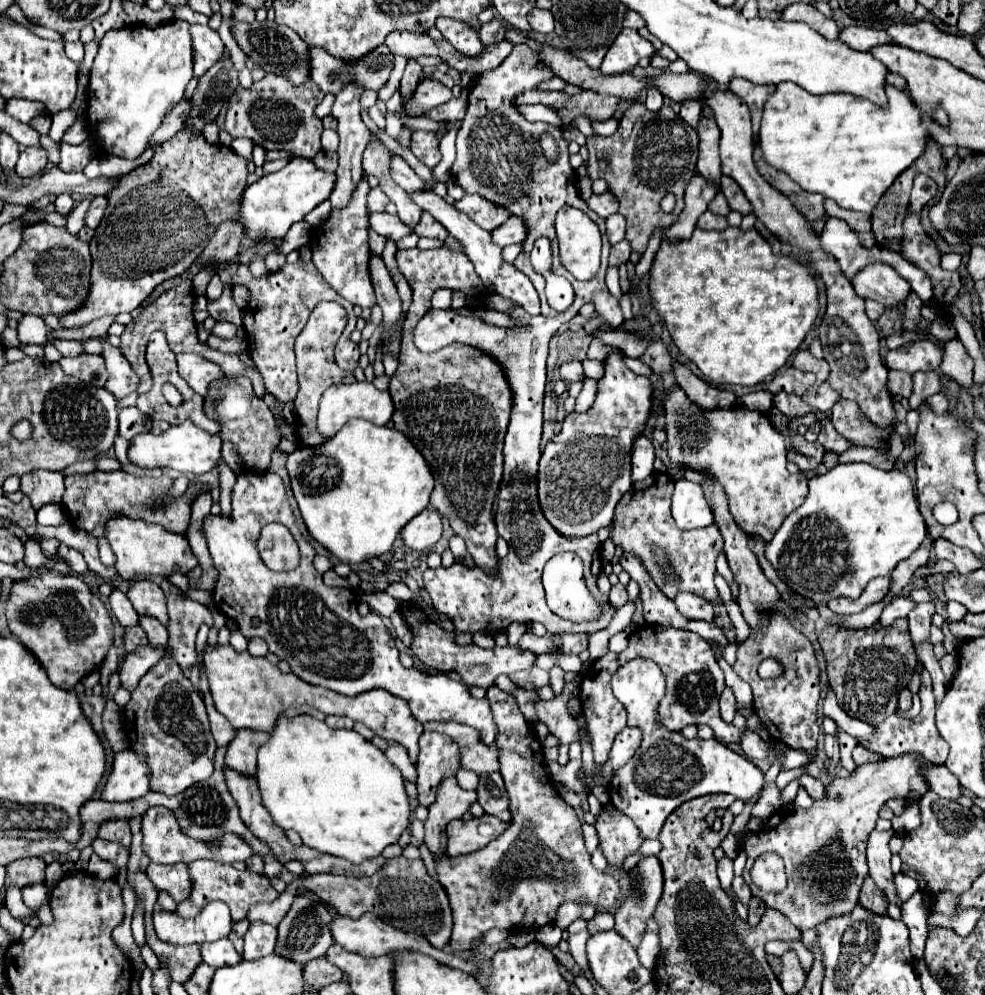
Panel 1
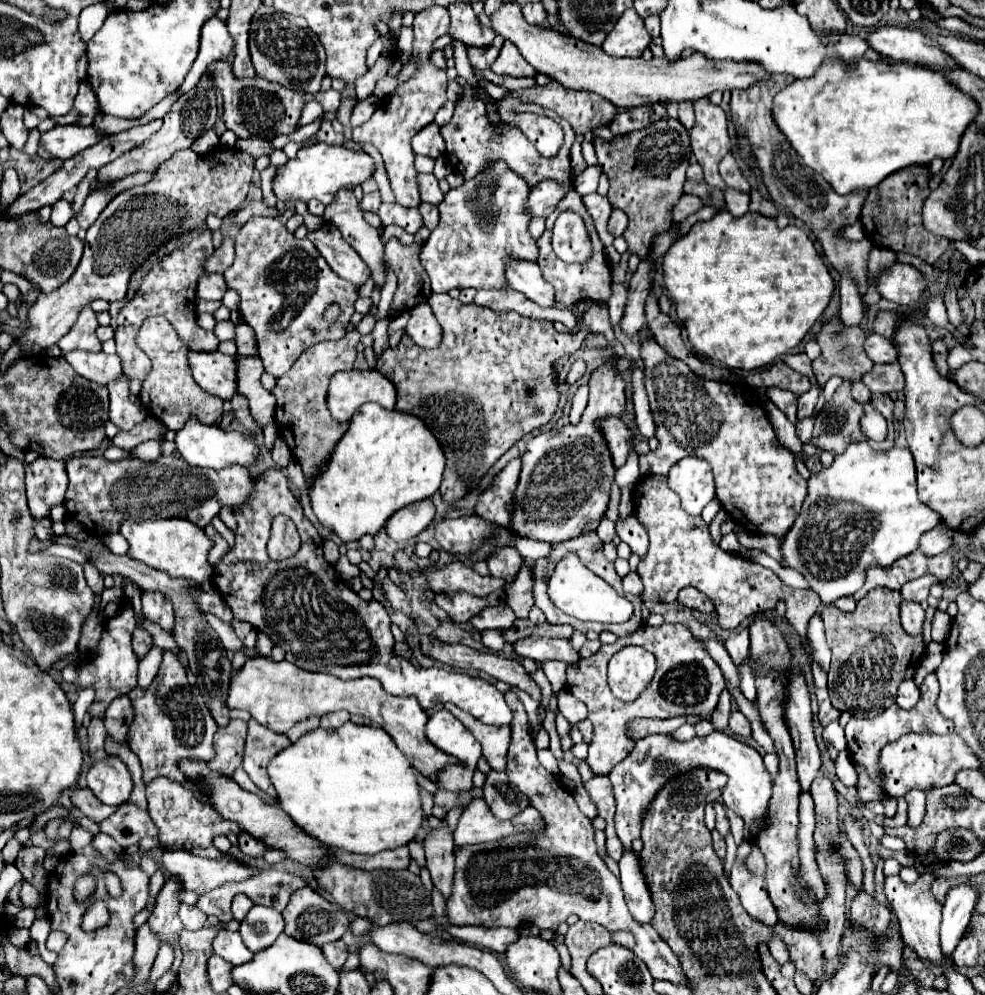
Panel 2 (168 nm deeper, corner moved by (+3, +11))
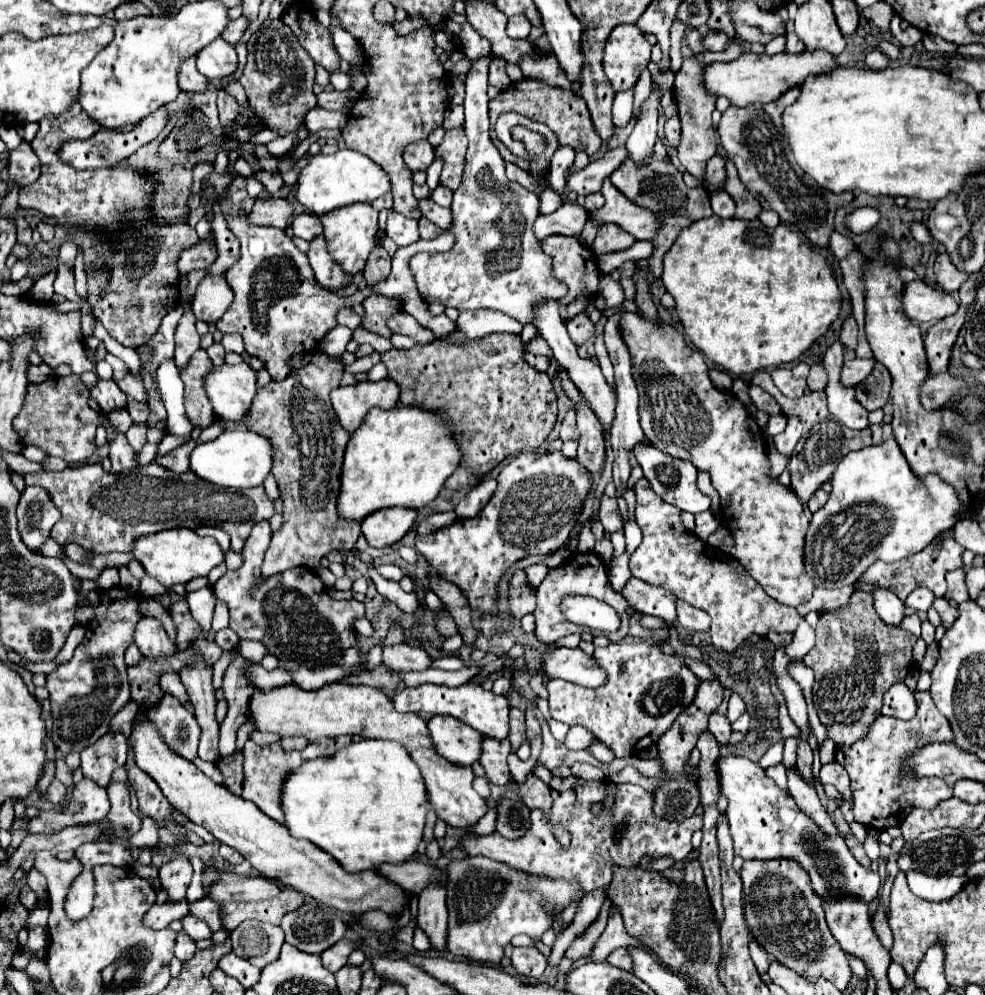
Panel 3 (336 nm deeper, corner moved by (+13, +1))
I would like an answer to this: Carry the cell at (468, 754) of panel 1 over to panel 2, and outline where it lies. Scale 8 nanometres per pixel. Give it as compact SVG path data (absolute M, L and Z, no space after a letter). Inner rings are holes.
M446 703L444 707L450 713L454 713L474 733L474 737L480 741L480 745L484 749L484 757L488 759L490 767L494 771L506 771L506 753L508 753L508 745L510 745L512 727L510 725L502 725L502 727L486 725L452 703Z

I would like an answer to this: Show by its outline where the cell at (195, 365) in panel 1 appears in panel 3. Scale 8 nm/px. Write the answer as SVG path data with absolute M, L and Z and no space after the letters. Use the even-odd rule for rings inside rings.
M222 365L214 367L204 379L206 395L216 417L224 421L240 421L254 401L256 371L246 365Z

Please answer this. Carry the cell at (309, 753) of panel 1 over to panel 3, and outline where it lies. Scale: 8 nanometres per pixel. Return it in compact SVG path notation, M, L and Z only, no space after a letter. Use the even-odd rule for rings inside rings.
M374 739L352 741L348 747L338 751L332 759L310 759L310 761L304 761L298 767L298 771L290 771L290 775L286 775L286 779L282 781L282 811L284 811L284 819L286 819L284 825L290 831L290 835L312 841L322 851L330 853L346 871L366 871L366 869L378 867L380 863L402 863L410 855L414 855L416 849L418 849L418 843L422 839L422 829L424 829L424 823L426 823L426 811L428 809L430 809L430 803L426 799L426 789L424 789L424 779L420 775L420 769L412 761L408 751L396 741L374 741Z

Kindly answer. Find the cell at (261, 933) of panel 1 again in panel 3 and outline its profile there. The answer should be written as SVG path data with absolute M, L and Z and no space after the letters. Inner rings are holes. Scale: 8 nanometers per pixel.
M244 921L234 931L230 931L232 951L238 957L248 959L256 967L264 967L278 959L280 947L284 943L284 931L278 925Z

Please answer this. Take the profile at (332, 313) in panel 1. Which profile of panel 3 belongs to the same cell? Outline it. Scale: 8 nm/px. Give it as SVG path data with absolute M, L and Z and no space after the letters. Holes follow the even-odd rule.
M322 351L312 353L306 367L292 371L280 383L268 383L258 389L250 409L248 429L266 435L274 443L274 467L278 489L284 501L284 523L272 533L264 557L262 575L276 575L294 565L320 569L320 559L332 549L350 551L360 537L358 523L344 523L336 513L336 495L340 487L340 469L350 433L344 431L332 411L328 393L340 385L344 363Z

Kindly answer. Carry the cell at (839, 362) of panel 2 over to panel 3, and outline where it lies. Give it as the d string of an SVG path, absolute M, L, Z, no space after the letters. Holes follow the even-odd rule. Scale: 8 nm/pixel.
M814 363L808 375L808 389L810 391L824 391L826 387L826 369L822 367L822 363Z

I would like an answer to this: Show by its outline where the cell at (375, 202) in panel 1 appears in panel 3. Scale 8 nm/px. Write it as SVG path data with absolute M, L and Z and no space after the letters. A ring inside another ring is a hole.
M352 203L350 207L340 207L338 211L330 211L322 215L322 225L332 259L338 261L342 269L352 275L360 271L370 251L374 249L374 235L378 231L378 211L372 209L370 203Z

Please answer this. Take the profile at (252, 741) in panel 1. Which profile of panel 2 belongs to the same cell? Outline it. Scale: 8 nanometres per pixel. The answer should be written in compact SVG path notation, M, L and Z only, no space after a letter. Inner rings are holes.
M258 721L248 723L248 739L246 739L242 767L250 775L254 785L258 789L262 789L266 795L270 795L272 799L276 799L278 795L276 795L274 785L268 779L266 767L272 761L272 757L276 757L288 745L292 745L292 743L286 735L274 733L270 729L266 729L264 725L260 725Z

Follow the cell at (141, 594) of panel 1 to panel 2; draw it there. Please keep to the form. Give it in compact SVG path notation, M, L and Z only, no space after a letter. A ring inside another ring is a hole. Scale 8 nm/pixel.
M146 591L142 595L142 611L148 621L158 623L164 631L172 633L174 613L172 613L172 605L168 605L168 599L162 593L148 593Z

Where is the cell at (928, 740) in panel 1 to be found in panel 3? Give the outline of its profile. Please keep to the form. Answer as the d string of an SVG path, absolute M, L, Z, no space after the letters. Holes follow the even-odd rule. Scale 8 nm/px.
M916 691L916 703L918 713L910 721L896 721L882 717L882 714L872 725L870 731L864 735L864 739L858 739L850 747L838 747L836 757L842 759L844 769L850 775L852 781L852 797L854 797L854 821L870 825L872 829L884 831L886 827L900 825L902 817L906 815L904 809L924 807L932 809L942 799L952 797L952 789L946 787L942 779L922 779L922 781L910 781L900 775L902 759L906 759L914 749L924 747L934 741L952 741L952 729L948 719L936 709L932 697L928 691ZM892 721L892 723L882 723ZM896 721L896 723L894 723Z

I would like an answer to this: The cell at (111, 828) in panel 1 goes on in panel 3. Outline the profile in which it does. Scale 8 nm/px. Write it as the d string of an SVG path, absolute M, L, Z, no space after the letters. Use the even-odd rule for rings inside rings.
M54 779L52 785L48 787L46 799L48 799L52 805L60 805L60 807L64 807L64 805L66 805L66 787L64 787L60 781Z

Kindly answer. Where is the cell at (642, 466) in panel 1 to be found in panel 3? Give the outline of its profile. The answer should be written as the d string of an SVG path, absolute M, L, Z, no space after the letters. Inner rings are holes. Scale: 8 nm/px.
M558 371L562 379L562 387L566 389L566 395L576 403L578 411L578 429L580 429L580 441L578 441L578 461L590 471L590 473L600 473L602 463L606 459L606 439L604 439L604 429L598 423L598 417L590 407L582 403L582 397L574 383L568 379L566 371Z

